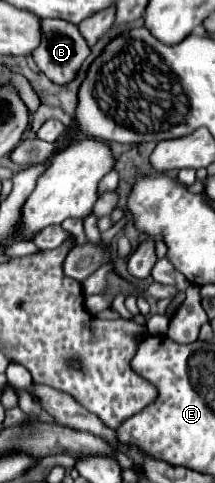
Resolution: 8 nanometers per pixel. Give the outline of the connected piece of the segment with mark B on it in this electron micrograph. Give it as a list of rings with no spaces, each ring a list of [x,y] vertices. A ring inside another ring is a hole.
[[[43,19],[41,33],[43,41],[33,53],[37,67],[57,85],[71,83],[91,53],[77,25],[63,19]]]

